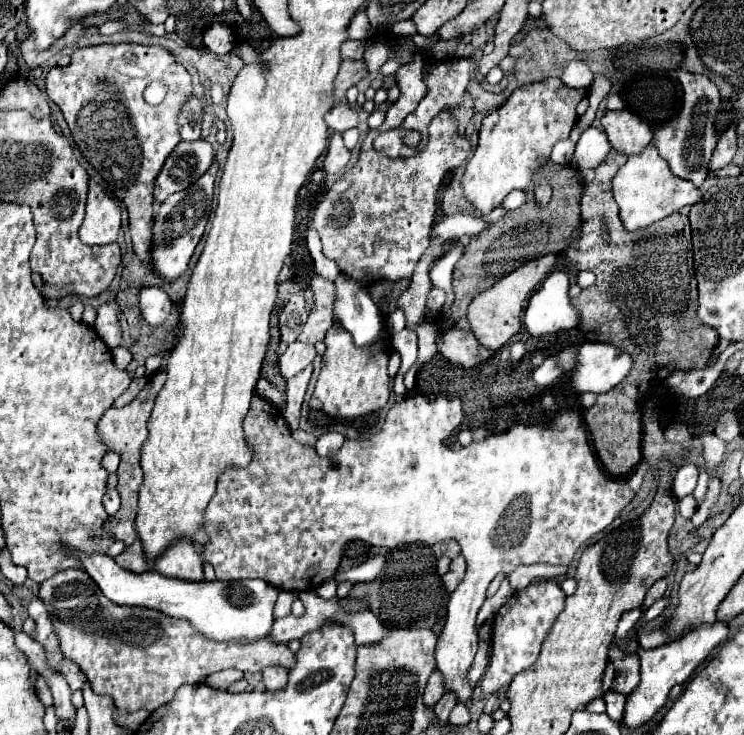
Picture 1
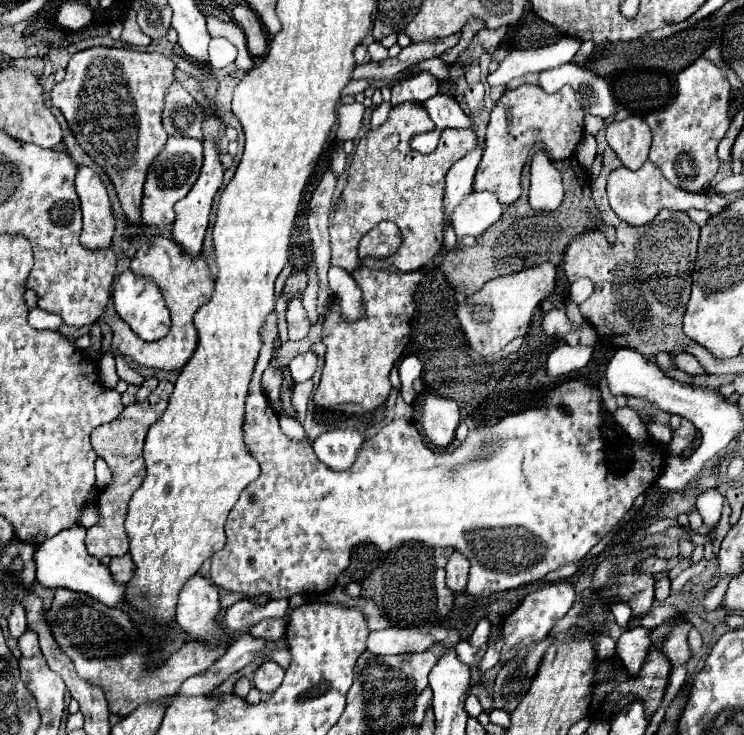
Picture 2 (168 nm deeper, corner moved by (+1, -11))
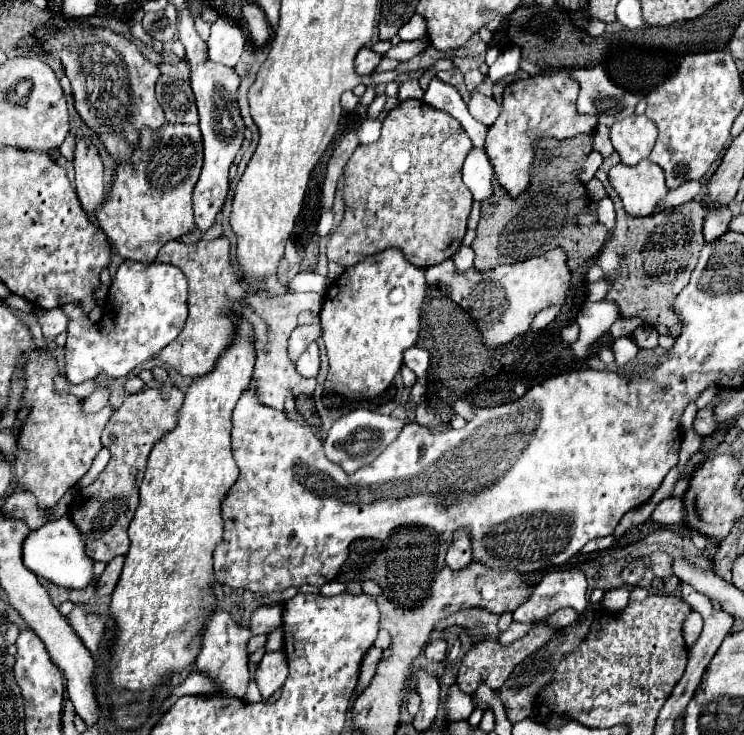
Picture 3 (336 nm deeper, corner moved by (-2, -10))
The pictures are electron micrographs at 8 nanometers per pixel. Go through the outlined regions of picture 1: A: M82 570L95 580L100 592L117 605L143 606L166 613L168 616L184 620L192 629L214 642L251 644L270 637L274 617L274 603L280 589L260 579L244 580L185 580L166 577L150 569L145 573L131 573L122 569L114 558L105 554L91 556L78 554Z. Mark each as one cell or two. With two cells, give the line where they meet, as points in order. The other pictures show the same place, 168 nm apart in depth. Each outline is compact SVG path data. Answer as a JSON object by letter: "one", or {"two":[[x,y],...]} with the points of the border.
{"A":"one"}

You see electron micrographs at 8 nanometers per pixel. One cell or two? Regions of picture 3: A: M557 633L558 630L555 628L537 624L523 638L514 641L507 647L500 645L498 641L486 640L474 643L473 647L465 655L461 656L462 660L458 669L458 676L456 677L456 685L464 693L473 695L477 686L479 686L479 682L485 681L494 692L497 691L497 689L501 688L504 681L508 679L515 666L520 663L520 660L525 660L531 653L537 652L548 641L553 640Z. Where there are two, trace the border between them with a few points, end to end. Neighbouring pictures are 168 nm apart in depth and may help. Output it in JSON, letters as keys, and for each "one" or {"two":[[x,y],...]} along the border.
{"A":"one"}

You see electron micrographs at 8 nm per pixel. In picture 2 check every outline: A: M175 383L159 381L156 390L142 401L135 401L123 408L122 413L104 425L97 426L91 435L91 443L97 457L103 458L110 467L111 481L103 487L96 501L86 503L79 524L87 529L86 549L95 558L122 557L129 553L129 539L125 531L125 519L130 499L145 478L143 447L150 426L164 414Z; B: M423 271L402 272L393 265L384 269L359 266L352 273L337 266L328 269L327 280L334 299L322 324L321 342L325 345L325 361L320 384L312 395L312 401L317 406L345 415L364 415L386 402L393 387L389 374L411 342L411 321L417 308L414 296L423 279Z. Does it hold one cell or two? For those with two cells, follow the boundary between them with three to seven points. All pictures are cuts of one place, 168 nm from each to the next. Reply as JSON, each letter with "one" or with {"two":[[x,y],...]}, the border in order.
{"A":{"two":[[94,501],[99,516],[87,530]]},"B":{"two":[[351,273],[351,278],[361,294],[361,316],[355,320],[347,320],[334,298]]}}

